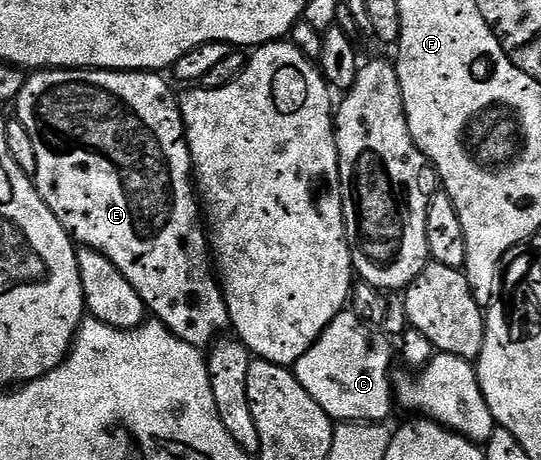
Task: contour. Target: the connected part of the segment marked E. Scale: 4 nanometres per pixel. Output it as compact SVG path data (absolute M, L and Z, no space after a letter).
M49 70L33 71L23 81L22 91L16 99L18 114L16 120L24 124L28 136L36 152L36 168L33 172L34 187L40 192L44 204L60 220L60 224L79 247L86 247L98 253L106 254L123 273L124 279L136 290L143 301L145 309L157 321L162 322L180 340L199 348L211 345L219 336L227 333L230 317L226 307L226 299L222 297L222 287L215 271L212 269L212 254L208 249L208 234L200 217L200 202L196 197L196 186L192 181L190 153L186 143L186 125L182 122L182 113L178 107L179 95L170 91L171 83L165 82L158 72L140 70Z

